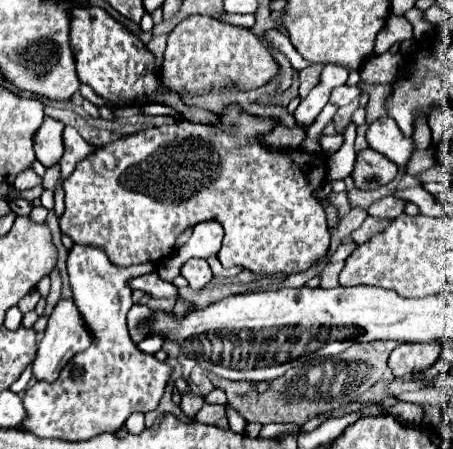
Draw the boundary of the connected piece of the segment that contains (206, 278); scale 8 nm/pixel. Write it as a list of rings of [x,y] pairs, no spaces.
[[[201,258],[188,259],[182,265],[182,275],[188,279],[188,283],[190,283],[192,289],[202,289],[214,277],[212,271],[210,271],[210,265],[208,265],[205,259]]]

